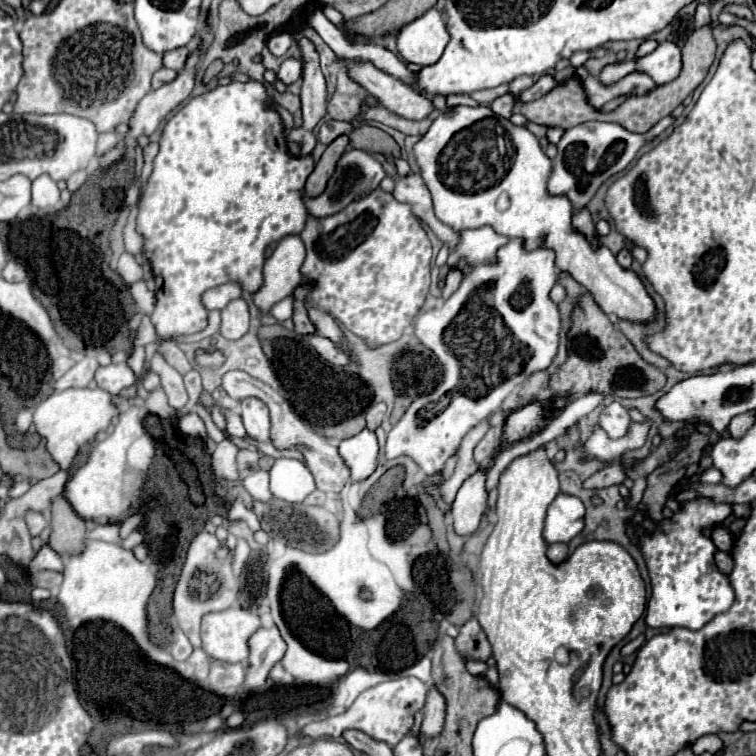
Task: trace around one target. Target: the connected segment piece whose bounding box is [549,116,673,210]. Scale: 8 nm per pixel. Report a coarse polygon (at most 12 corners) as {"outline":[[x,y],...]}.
{"outline":[[589,120],[563,132],[549,178],[575,210],[653,134]]}

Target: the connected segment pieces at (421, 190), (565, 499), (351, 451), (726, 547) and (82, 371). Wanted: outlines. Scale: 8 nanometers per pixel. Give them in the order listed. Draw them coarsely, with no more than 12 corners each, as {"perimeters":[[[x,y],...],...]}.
{"perimeters":[[[373,154],[395,180],[393,196],[411,206],[449,248],[459,234],[433,214],[433,202],[419,174],[399,176],[393,160]],[[559,494],[547,510],[543,536],[569,542],[583,530],[583,502]],[[365,428],[339,444],[355,482],[375,470],[379,446]],[[714,528],[711,539],[720,551],[729,552],[734,541],[728,529]],[[83,358],[57,382],[55,390],[85,388],[97,370],[95,358]]]}

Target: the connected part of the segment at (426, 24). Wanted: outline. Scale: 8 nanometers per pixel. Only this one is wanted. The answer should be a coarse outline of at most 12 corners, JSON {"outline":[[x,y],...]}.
{"outline":[[431,8],[397,34],[405,62],[431,66],[441,58],[447,28]]}

